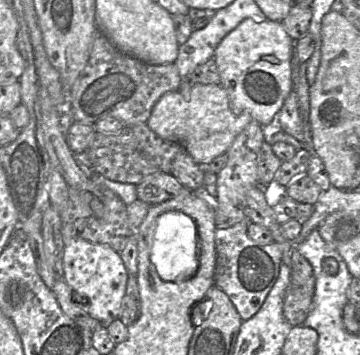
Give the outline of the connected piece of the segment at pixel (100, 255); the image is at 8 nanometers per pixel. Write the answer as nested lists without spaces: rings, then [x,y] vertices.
[[[62,236],[64,242],[64,280],[71,289],[73,301],[103,325],[120,319],[121,303],[126,293],[128,272],[120,253],[106,244],[92,243],[79,237]]]

